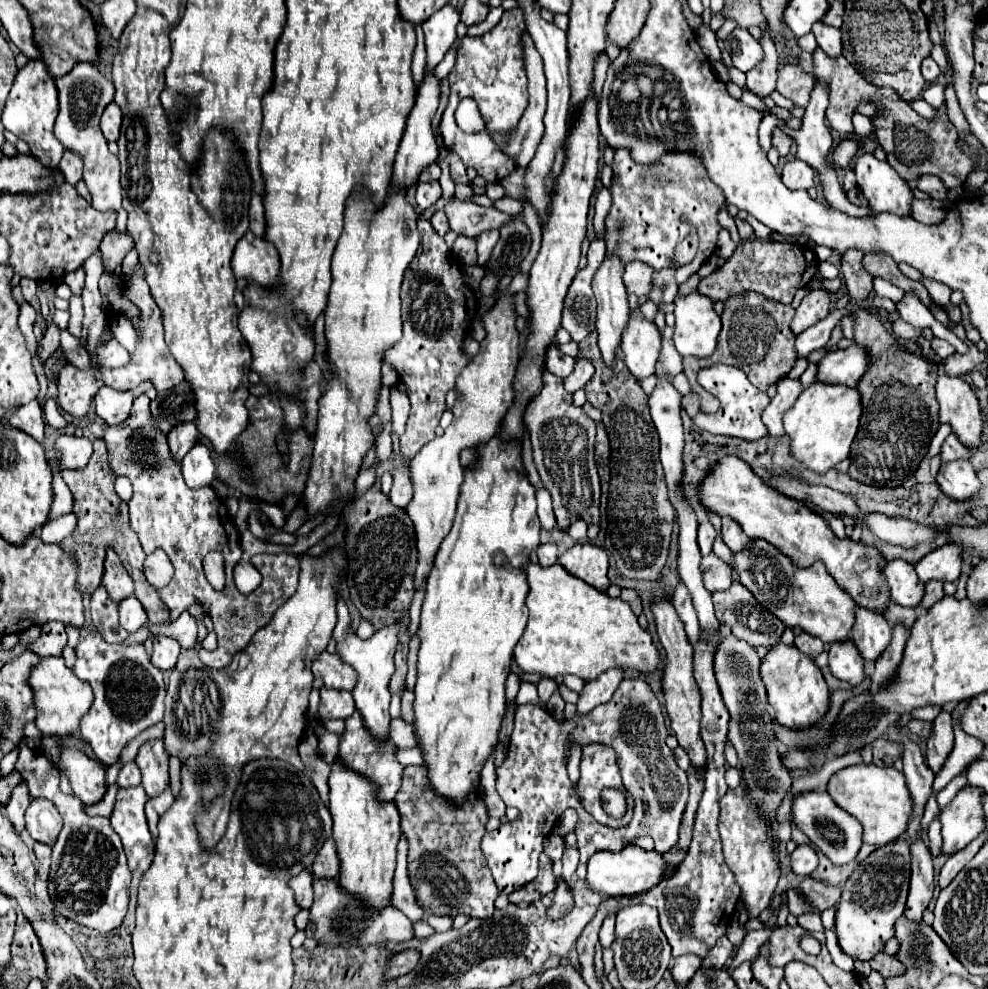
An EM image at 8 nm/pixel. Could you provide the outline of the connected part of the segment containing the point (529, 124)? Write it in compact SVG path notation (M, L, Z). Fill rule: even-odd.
M522 35L522 43L524 43L524 63L526 63L526 71L528 71L528 91L530 91L530 103L518 123L518 127L504 137L504 153L516 161L518 169L524 169L530 163L530 157L534 157L534 149L538 147L538 141L542 139L542 117L544 117L544 109L546 109L546 77L544 77L544 63L540 53L534 49L534 41L532 37Z

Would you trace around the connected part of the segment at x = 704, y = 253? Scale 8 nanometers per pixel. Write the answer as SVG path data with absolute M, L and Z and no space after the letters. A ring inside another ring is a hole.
M616 149L614 161L612 161L612 171L614 171L612 187L610 187L612 209L606 217L606 249L608 249L608 253L616 253L624 263L642 261L642 263L650 265L652 269L660 271L662 267L668 267L672 263L674 247L676 247L676 243L680 243L686 237L688 223L690 223L698 229L700 249L698 249L692 263L688 263L676 271L676 281L684 283L714 253L716 241L718 241L718 231L720 231L718 213L726 205L722 191L706 175L706 169L702 165L702 157L698 157L698 153L694 153L694 155L666 153L666 157L662 157L662 161L658 161L658 165L636 165L636 161L630 157L630 153L626 153L626 149Z

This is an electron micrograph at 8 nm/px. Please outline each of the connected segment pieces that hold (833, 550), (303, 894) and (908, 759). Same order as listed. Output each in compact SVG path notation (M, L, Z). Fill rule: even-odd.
M722 457L712 471L698 485L698 501L708 513L734 519L750 539L770 541L778 551L786 553L798 567L810 567L814 561L822 561L836 583L850 593L858 607L884 613L890 603L886 591L886 579L882 573L884 559L874 545L862 545L850 537L838 539L822 515L812 511L806 503L790 499L766 485L742 459Z
M302 871L290 879L290 887L294 891L294 897L296 897L300 909L310 909L310 905L312 905L312 895L314 895L312 881L314 881L314 877L308 871Z
M904 735L902 745L904 745L904 753L902 753L904 775L906 775L906 783L908 783L908 789L914 799L914 813L912 813L912 821L908 827L908 835L916 835L922 813L924 813L924 805L926 805L928 797L932 795L934 773L928 769L918 745L910 737Z

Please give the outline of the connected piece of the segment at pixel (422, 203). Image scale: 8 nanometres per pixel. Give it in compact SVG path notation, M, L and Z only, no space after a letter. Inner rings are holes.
M428 181L428 183L420 183L416 187L416 209L422 213L430 207L434 207L434 203L440 199L442 191L438 181Z

